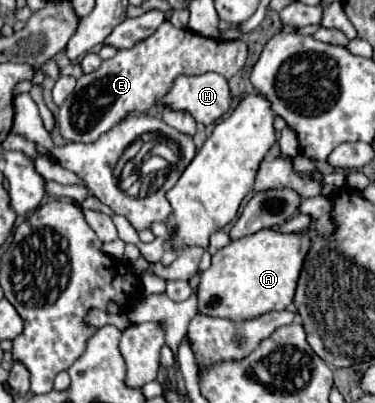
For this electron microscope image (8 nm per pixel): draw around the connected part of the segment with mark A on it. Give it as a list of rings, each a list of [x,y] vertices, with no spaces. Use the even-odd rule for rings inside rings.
[[[262,229],[232,241],[212,257],[212,265],[202,273],[198,285],[198,311],[212,317],[252,319],[268,311],[286,309],[296,291],[304,259],[312,247],[308,235]]]

